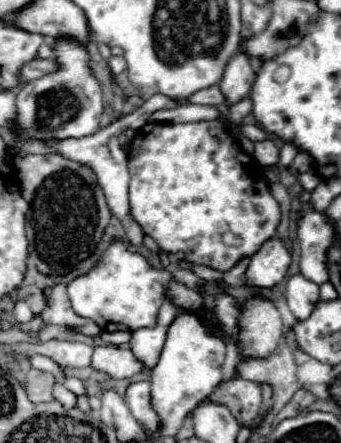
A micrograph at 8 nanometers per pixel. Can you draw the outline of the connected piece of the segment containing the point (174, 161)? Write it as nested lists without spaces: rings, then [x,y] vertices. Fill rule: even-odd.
[[[211,119],[211,121],[199,121],[199,123],[157,123],[157,121],[149,121],[145,127],[141,127],[135,135],[135,143],[131,143],[129,149],[129,173],[131,173],[131,185],[129,185],[129,201],[131,201],[131,215],[133,219],[143,227],[143,231],[147,235],[151,235],[155,239],[155,243],[165,251],[165,253],[177,253],[183,251],[191,263],[199,263],[199,265],[207,265],[213,267],[217,271],[229,271],[241,257],[251,257],[267,239],[271,239],[275,235],[275,229],[279,225],[281,219],[281,211],[277,201],[273,199],[271,191],[269,191],[269,179],[263,177],[263,169],[261,165],[257,165],[255,157],[249,155],[239,139],[233,137],[233,133],[227,129],[227,125],[223,123],[223,119]],[[231,231],[233,235],[237,235],[241,239],[239,245],[225,245],[221,241],[221,233]]]

